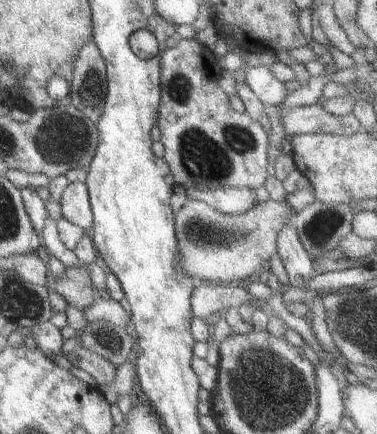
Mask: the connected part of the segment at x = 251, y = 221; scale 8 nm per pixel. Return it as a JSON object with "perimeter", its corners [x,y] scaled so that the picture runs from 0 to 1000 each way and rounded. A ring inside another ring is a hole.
{"perimeter":[[[714,454],[690,465],[671,482],[660,482],[639,493],[594,493],[552,477],[536,463],[520,459],[493,459],[472,486],[459,493],[462,541],[467,544],[467,578],[472,578],[472,611],[499,643],[512,643],[517,654],[602,654],[615,647],[637,647],[655,654],[674,643],[690,611],[729,581],[729,551],[735,530],[759,514],[759,505],[777,495],[782,486],[759,465],[727,463]]]}

